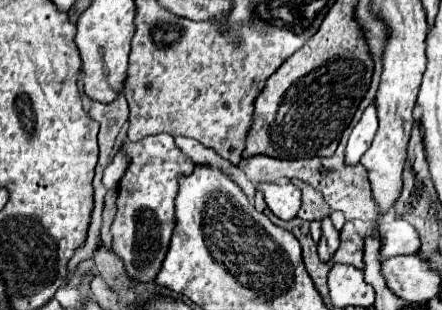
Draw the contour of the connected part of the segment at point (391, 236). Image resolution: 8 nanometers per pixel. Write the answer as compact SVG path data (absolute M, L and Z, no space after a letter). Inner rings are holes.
M396 219L392 223L378 223L378 231L386 235L386 243L380 251L384 259L396 255L416 255L420 249L420 237L416 229L404 219Z

